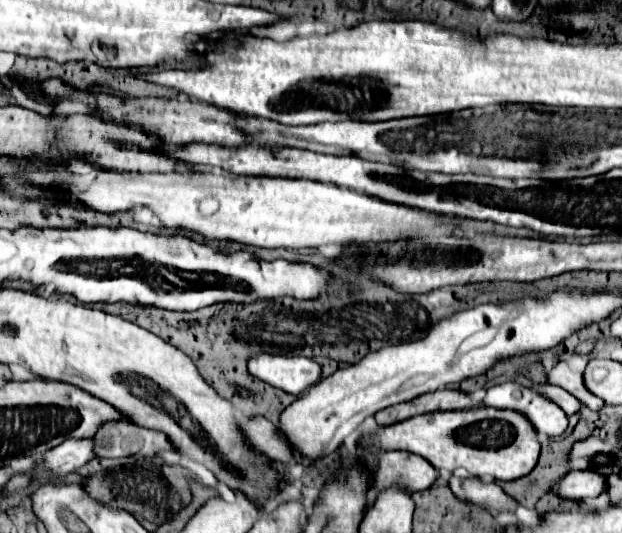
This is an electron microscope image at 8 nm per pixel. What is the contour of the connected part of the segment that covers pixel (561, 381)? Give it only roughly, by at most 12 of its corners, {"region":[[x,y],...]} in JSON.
{"region":[[568,363],[548,371],[550,385],[558,385],[580,399],[592,411],[600,411],[604,401],[588,393],[582,371]]}

